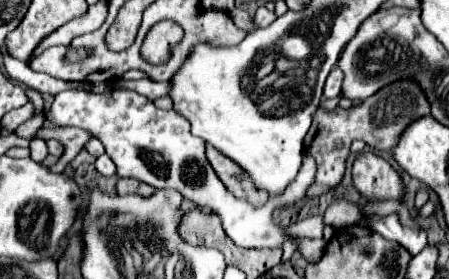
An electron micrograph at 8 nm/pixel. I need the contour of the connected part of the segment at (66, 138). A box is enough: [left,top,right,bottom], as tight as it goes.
[36,128,94,172]

